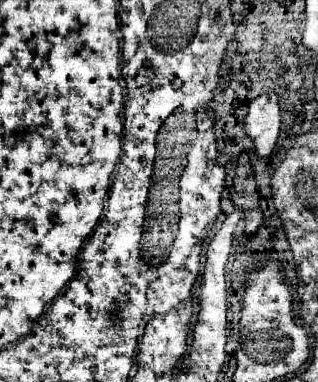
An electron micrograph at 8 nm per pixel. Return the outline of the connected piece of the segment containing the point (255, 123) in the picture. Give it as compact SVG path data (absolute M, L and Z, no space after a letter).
M264 93L248 105L248 115L244 117L246 135L254 141L254 153L258 157L268 157L274 151L280 133L280 107L276 93Z

